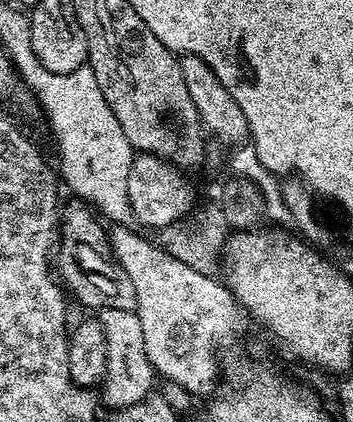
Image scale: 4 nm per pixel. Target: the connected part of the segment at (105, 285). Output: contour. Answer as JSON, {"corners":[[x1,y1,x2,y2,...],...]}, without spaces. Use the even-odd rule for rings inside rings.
{"corners":[[79,206,83,207,71,207,61,215,61,238,57,243,57,271,58,274,59,271,63,274,62,282,66,290,70,294,72,291,76,301,83,307,99,307,98,309,112,307,135,311,137,292,133,289,133,281,129,281,129,273,125,273,125,269,121,269,121,265,115,260,108,232,105,227,103,231,102,225,99,224,100,216,90,206]]}

